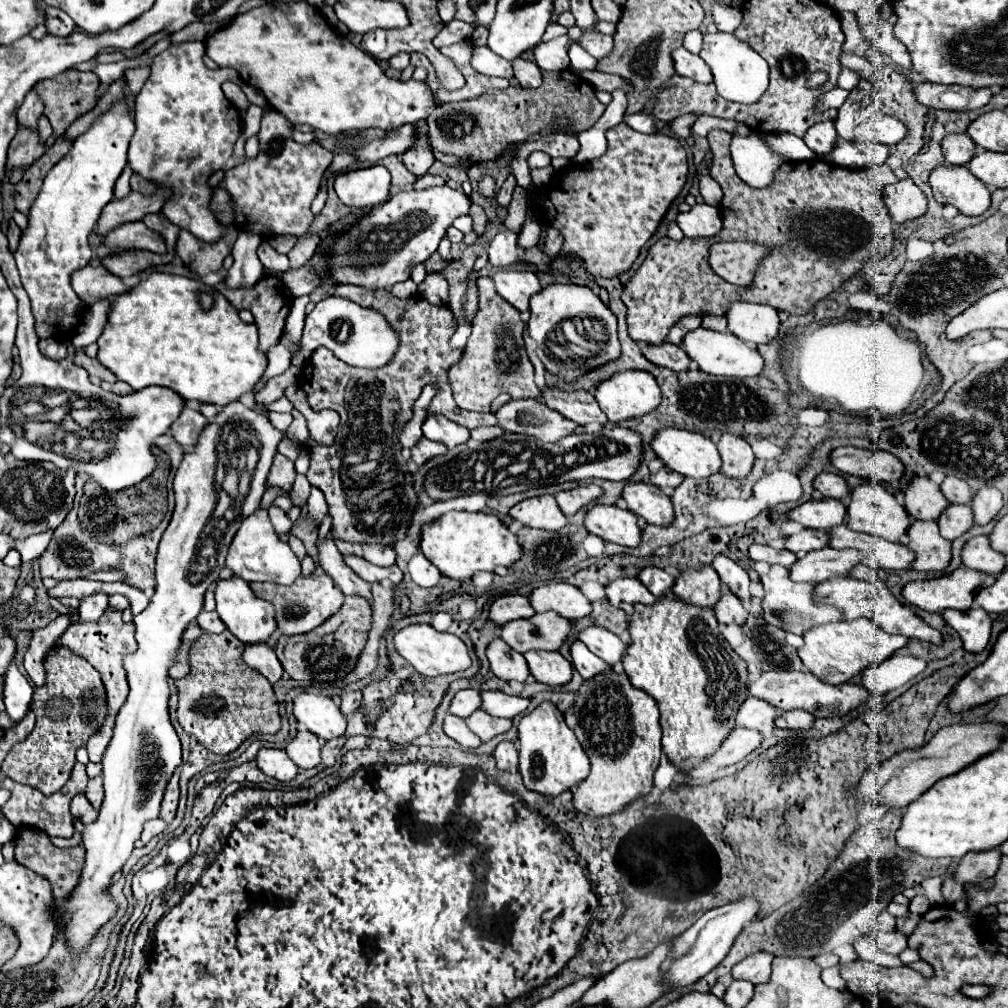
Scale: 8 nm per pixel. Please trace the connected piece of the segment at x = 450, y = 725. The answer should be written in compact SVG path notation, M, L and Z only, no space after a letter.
M447 714L443 720L443 732L453 738L455 742L459 742L463 748L477 748L481 744L481 740L465 726L465 722L459 716Z

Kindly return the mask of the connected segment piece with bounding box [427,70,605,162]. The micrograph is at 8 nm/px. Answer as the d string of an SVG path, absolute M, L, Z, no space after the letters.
M571 70L543 72L543 84L535 90L531 88L505 88L489 90L479 98L465 102L451 102L433 108L427 120L427 136L433 148L445 154L453 154L463 160L497 160L509 146L527 142L533 134L543 132L547 126L563 130L557 120L567 116L569 130L581 132L591 128L605 106L595 98L595 88Z

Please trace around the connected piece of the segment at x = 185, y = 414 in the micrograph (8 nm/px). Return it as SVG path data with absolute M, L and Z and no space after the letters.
M185 408L179 416L179 420L171 426L171 432L175 436L175 440L185 448L191 450L197 444L197 436L203 432L203 428L209 424L209 420L191 408Z

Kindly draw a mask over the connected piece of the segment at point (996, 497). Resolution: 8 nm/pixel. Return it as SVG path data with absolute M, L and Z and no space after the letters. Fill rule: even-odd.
M993 486L979 488L971 500L975 524L991 522L997 516L997 512L1001 510L1001 506L1003 506L1003 498L1001 498L1001 492L997 488L993 488Z

